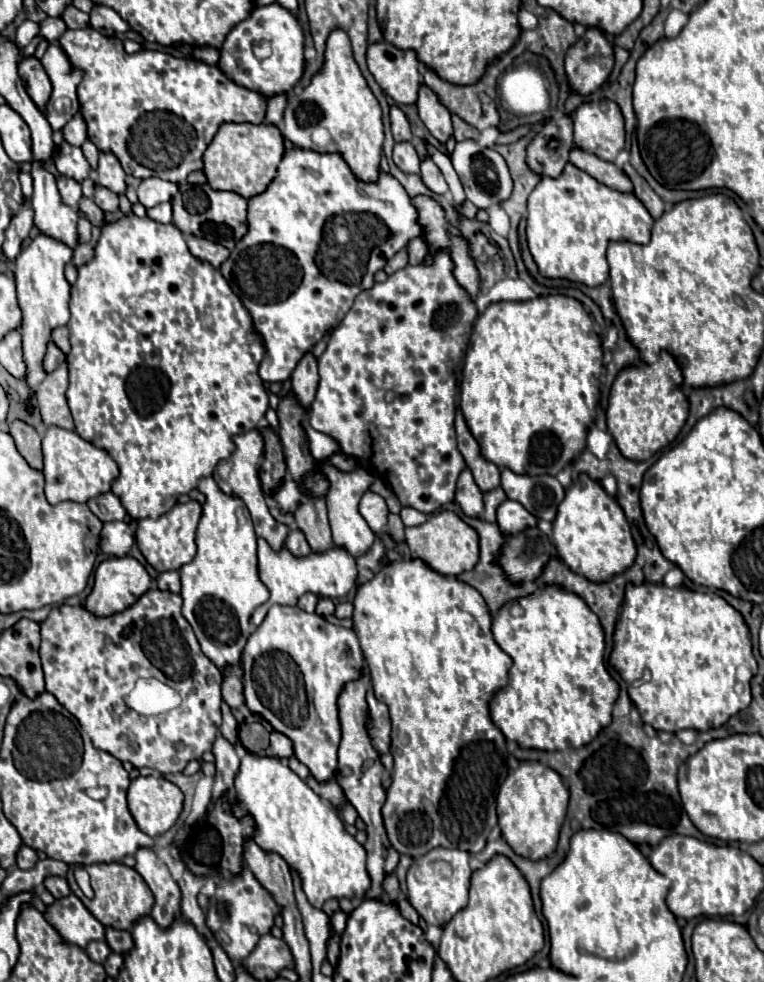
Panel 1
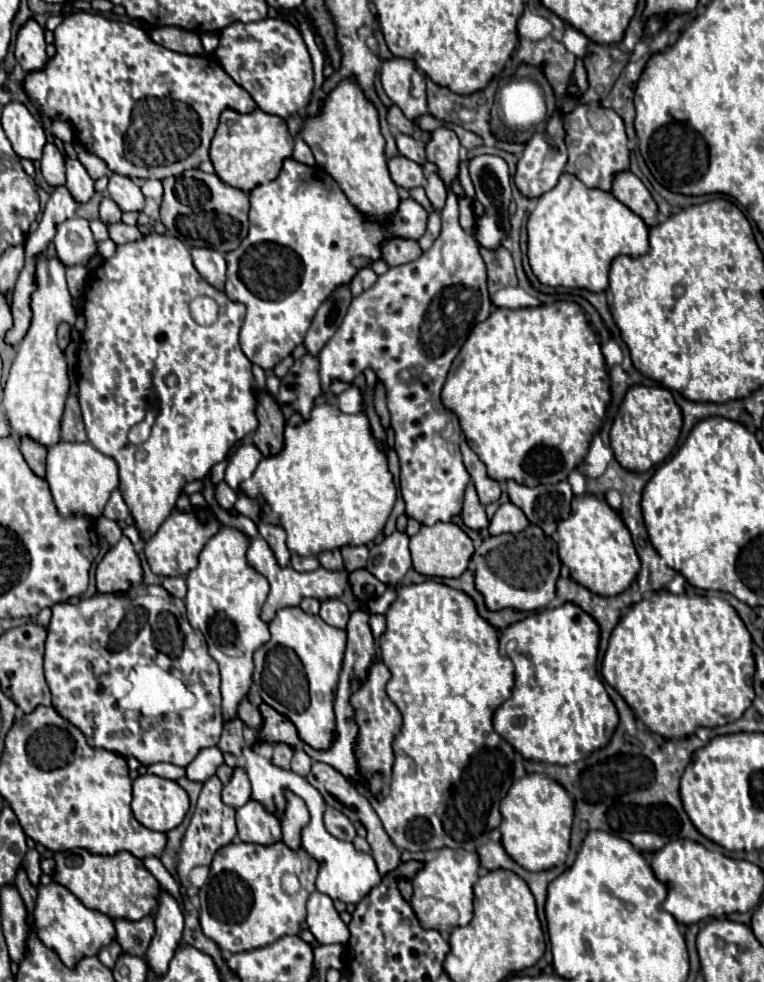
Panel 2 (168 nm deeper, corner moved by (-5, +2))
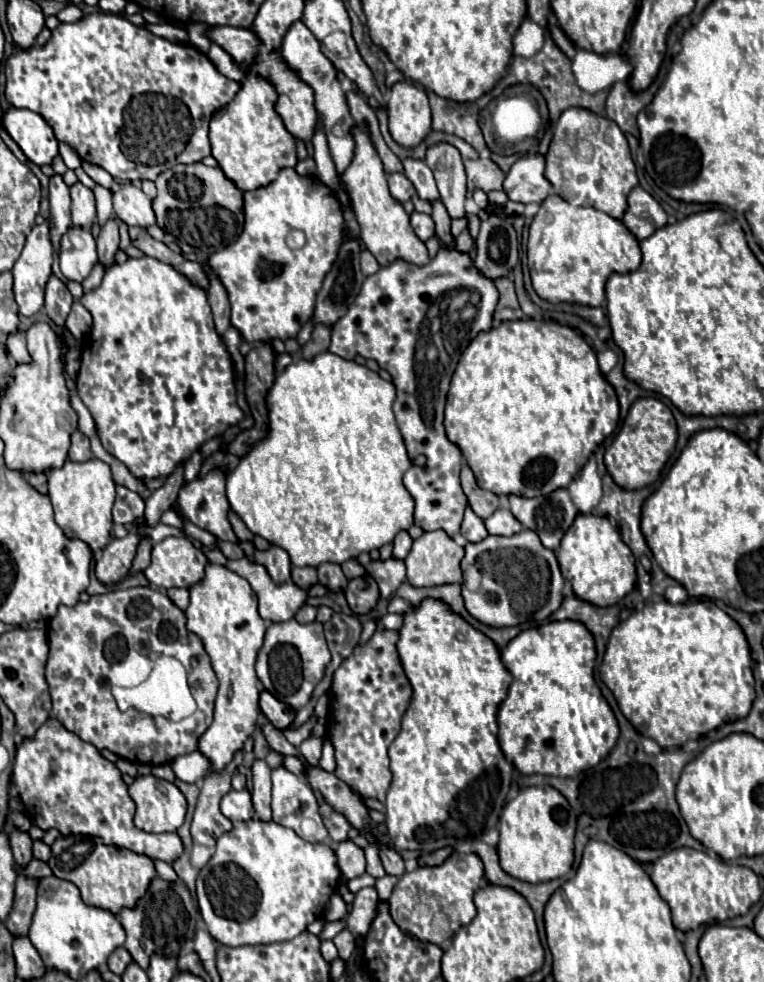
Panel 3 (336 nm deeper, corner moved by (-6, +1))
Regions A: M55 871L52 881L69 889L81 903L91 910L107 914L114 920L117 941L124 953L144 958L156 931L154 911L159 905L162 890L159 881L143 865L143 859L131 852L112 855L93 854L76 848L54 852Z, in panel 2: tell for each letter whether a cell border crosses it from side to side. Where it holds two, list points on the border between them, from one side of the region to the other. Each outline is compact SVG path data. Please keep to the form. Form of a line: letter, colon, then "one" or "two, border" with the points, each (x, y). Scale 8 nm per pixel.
A: two, border (153, 913), (148, 913), (135, 920), (124, 917), (118, 917), (114, 920)

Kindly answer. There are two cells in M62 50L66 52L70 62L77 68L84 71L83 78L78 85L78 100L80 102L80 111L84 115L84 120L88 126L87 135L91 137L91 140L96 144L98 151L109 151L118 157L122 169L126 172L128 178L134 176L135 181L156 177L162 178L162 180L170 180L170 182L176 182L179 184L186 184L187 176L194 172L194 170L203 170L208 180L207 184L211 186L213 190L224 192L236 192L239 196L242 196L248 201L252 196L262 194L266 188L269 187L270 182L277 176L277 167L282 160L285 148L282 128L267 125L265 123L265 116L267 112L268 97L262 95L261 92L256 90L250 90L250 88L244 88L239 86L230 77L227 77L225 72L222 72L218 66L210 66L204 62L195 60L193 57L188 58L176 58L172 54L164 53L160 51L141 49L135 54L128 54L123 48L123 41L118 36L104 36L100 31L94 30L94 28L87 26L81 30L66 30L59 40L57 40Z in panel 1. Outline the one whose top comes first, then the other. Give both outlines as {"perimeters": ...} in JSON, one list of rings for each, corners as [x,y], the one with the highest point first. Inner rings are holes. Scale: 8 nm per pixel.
{"perimeters":[[[[87,26],[81,30],[66,30],[59,40],[57,40],[62,50],[66,52],[70,62],[77,68],[84,71],[83,78],[78,85],[78,100],[80,102],[80,111],[84,115],[84,120],[88,126],[87,135],[91,137],[91,140],[96,144],[98,151],[109,151],[118,157],[122,169],[126,172],[128,178],[134,176],[135,181],[156,177],[162,178],[162,180],[170,180],[170,182],[176,182],[179,184],[186,184],[187,176],[194,172],[194,170],[203,170],[203,155],[206,148],[208,148],[210,142],[212,142],[214,135],[218,132],[224,123],[248,123],[248,124],[263,124],[265,123],[265,116],[267,112],[268,97],[262,95],[261,92],[256,90],[250,90],[250,88],[244,88],[239,86],[230,77],[227,77],[225,72],[222,72],[218,66],[210,66],[204,62],[195,60],[193,57],[188,58],[176,58],[172,54],[164,53],[160,51],[141,49],[135,54],[128,54],[123,48],[123,41],[118,36],[104,36],[100,31],[94,30],[94,28]]],[[[224,123],[203,155],[203,173],[213,190],[236,192],[248,201],[262,194],[277,176],[285,148],[282,128],[272,124]]]]}

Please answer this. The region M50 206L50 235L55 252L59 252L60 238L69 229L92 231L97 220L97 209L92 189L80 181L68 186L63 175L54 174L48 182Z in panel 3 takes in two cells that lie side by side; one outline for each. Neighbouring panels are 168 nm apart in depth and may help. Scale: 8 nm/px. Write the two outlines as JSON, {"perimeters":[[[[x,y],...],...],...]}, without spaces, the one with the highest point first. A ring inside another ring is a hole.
{"perimeters":[[[[54,174],[49,178],[50,235],[55,252],[59,252],[60,238],[72,229],[71,186],[64,182],[63,175]]],[[[80,181],[71,185],[71,222],[72,228],[92,231],[97,220],[97,209],[92,189],[83,185]]]]}

